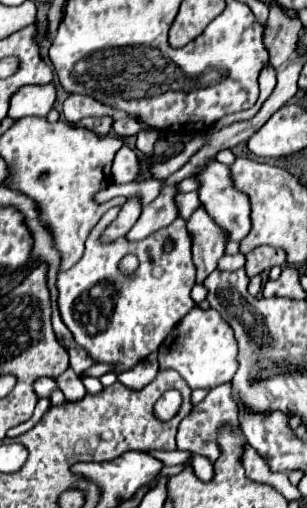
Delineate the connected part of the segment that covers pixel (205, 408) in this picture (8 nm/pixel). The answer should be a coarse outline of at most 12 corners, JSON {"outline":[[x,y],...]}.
{"outline":[[229,384],[209,390],[181,420],[178,449],[215,462],[217,436],[243,436]]}

